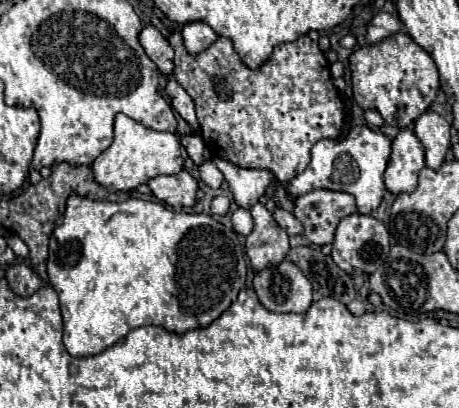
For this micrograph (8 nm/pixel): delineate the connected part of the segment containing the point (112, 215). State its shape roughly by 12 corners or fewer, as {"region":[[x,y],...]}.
{"region":[[70,194],[66,350],[208,326],[244,288],[208,214]]}

